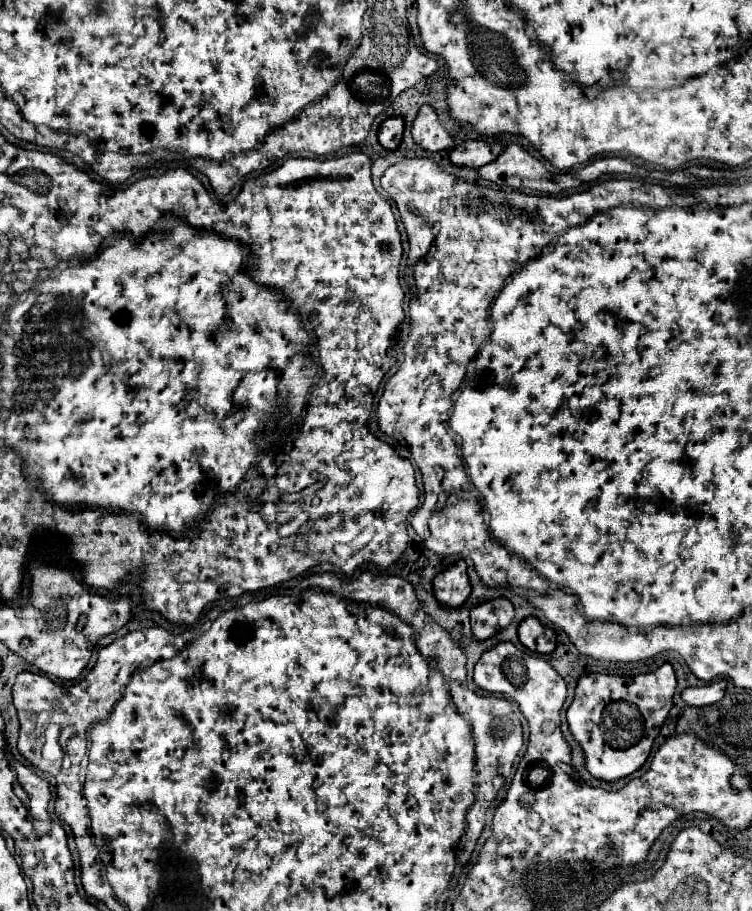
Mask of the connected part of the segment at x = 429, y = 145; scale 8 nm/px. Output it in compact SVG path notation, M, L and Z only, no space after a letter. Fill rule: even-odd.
M421 106L419 114L411 126L413 140L427 152L441 152L453 146L453 138L441 126L435 110L431 106Z

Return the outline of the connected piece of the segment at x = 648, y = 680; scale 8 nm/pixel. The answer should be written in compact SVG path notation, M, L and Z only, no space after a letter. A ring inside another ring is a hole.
M669 662L659 666L655 672L639 674L639 676L631 676L631 678L599 674L599 672L583 674L577 682L575 698L573 698L571 706L567 708L567 722L569 722L569 728L575 736L575 740L585 750L587 770L595 778L601 778L607 782L613 782L613 780L619 780L623 776L637 772L649 758L653 742L661 730L661 724L673 706L673 692L675 692L675 672Z

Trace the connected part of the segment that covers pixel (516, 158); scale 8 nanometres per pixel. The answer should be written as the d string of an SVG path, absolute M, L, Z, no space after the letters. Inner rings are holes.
M519 144L507 146L507 148L503 150L503 154L501 154L495 162L491 162L491 164L479 168L479 174L481 174L485 180L495 182L495 184L499 184L499 186L509 186L509 188L513 188L513 190L519 190L519 188L523 186L523 188L537 190L537 192L541 192L541 194L559 194L559 192L563 192L563 190L567 190L567 188L575 188L575 186L581 184L579 176L575 176L575 174L553 174L553 172L549 172L537 158L533 158L533 156L531 156L527 150L523 150Z

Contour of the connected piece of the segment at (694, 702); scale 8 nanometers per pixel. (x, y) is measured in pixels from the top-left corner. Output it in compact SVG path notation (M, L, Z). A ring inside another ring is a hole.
M719 680L719 682L711 682L711 684L705 684L705 686L695 686L695 688L685 688L681 692L683 700L689 704L689 706L709 706L709 704L715 704L723 698L725 694L725 682Z

